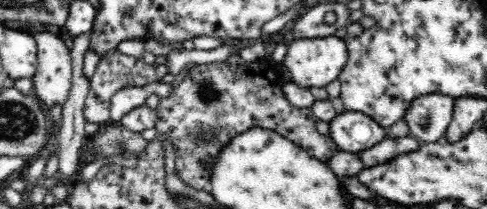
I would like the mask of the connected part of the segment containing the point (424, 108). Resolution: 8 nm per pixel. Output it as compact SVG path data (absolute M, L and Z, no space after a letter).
M429 92L411 102L404 119L419 141L442 141L453 119L454 98Z

